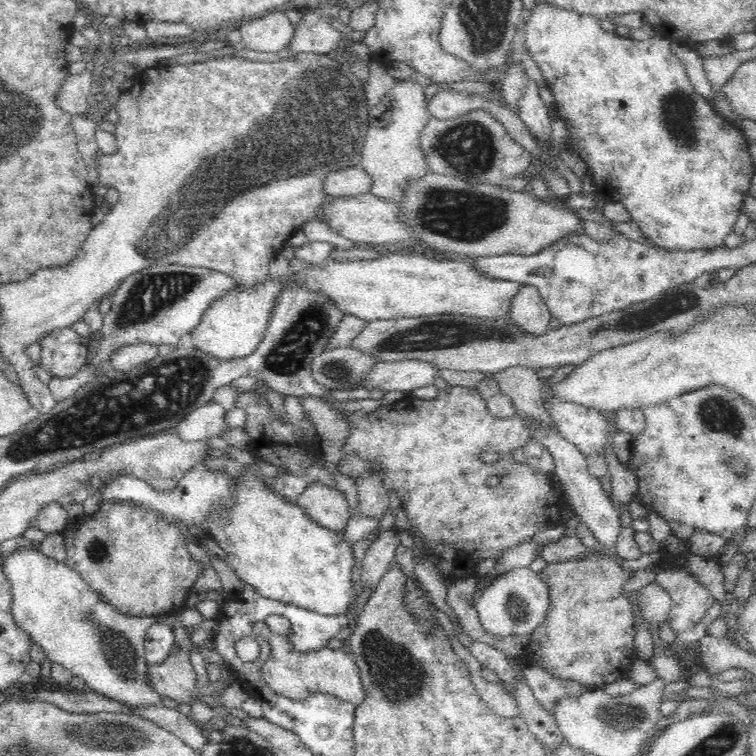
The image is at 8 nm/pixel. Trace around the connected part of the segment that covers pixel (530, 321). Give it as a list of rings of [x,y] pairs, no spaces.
[[[531,284],[523,288],[514,298],[508,319],[526,335],[543,336],[549,332],[548,325],[553,318],[551,311],[541,299],[539,289]]]

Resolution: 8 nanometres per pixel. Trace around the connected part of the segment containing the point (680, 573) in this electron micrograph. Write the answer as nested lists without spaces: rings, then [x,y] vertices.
[[[684,550],[682,552],[663,553],[665,555],[663,558],[664,568],[655,571],[655,582],[671,596],[671,608],[668,612],[667,624],[676,633],[692,630],[696,624],[700,624],[702,618],[706,616],[706,612],[712,608],[716,601],[712,593],[700,584],[698,578],[686,569],[687,552]]]

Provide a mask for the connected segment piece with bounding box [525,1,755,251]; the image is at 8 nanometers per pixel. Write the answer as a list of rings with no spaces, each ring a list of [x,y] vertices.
[[[539,1],[526,22],[525,46],[532,60],[538,64],[547,88],[554,97],[556,114],[564,120],[570,137],[571,149],[586,163],[587,172],[591,175],[596,185],[595,193],[608,202],[622,202],[626,210],[631,214],[631,220],[638,224],[640,230],[650,241],[657,246],[668,250],[700,250],[722,247],[726,236],[733,231],[734,224],[740,216],[740,208],[744,204],[744,198],[750,190],[750,180],[754,171],[754,163],[750,156],[749,145],[732,120],[714,110],[709,101],[697,94],[694,85],[690,82],[687,70],[680,59],[670,49],[670,40],[654,36],[648,40],[632,40],[619,37],[613,31],[604,31],[600,22],[594,15],[580,14],[560,6]]]

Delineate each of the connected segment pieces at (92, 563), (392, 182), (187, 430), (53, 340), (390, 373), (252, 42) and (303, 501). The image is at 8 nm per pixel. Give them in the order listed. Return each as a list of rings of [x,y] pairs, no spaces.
[[[102,499],[96,514],[70,524],[63,535],[67,565],[96,591],[100,599],[128,616],[158,617],[180,610],[202,570],[209,566],[190,557],[185,536],[176,525],[170,524],[159,512],[131,502]]]
[[[410,79],[398,80],[385,95],[383,103],[367,111],[370,126],[366,130],[366,142],[358,164],[372,177],[372,194],[387,201],[400,202],[404,198],[406,182],[422,178],[430,171],[420,147],[420,134],[431,117],[426,107],[424,87]]]
[[[210,402],[187,414],[171,432],[178,435],[178,439],[190,442],[219,437],[230,430],[224,421],[227,411],[221,404]]]
[[[72,328],[54,330],[39,344],[42,351],[38,364],[52,377],[70,378],[87,364],[88,347]]]
[[[424,360],[380,362],[362,382],[362,388],[377,388],[385,392],[400,390],[410,394],[415,388],[430,386],[439,376],[439,369]]]
[[[275,10],[262,17],[244,20],[234,27],[242,35],[242,47],[249,55],[259,57],[263,52],[280,52],[294,38],[294,25],[284,13]]]
[[[320,482],[310,484],[296,503],[318,526],[340,533],[352,518],[344,493]]]

